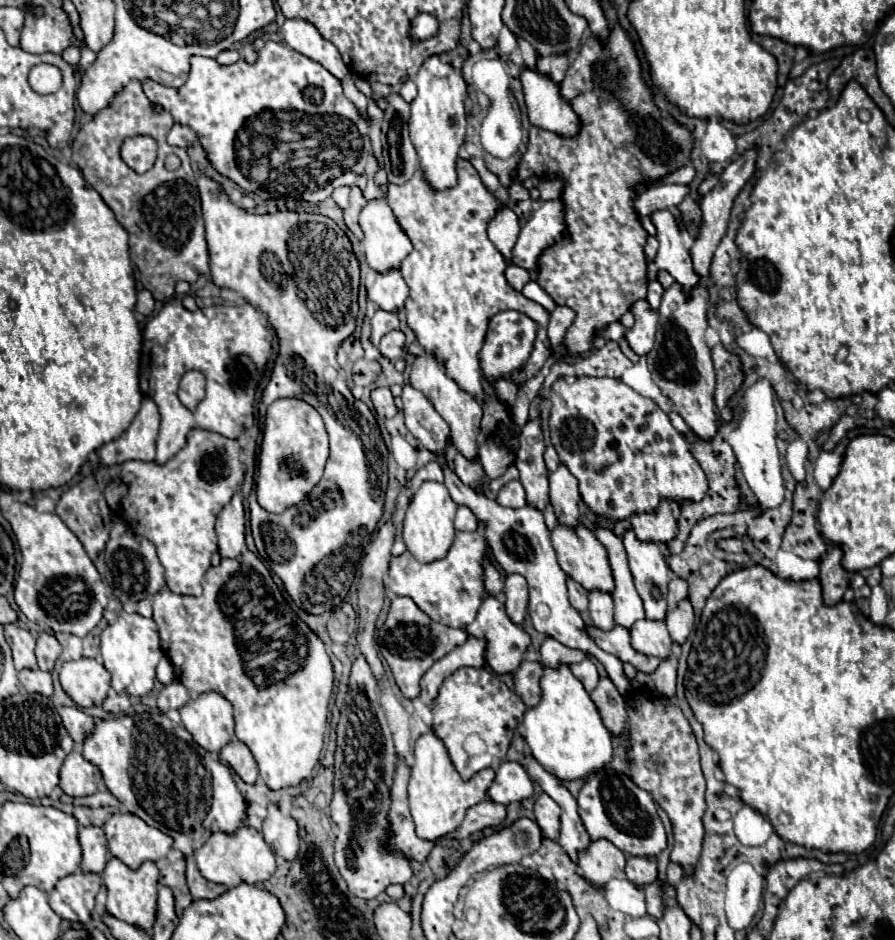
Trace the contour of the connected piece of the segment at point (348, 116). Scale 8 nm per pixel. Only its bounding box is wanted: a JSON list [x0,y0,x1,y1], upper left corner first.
[142,41,372,203]

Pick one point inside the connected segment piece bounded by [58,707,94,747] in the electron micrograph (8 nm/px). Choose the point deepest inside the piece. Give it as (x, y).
(79, 724)

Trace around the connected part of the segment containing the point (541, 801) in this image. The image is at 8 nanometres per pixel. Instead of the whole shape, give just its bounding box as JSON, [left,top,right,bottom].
[534,793,560,839]

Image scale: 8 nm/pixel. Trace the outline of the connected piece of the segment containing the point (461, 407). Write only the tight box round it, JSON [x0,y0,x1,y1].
[410,353,482,459]

